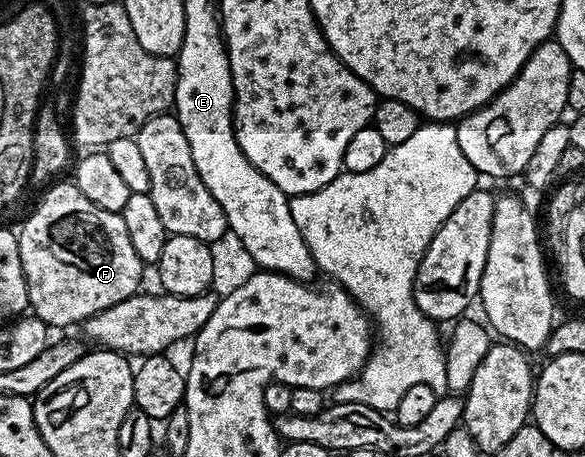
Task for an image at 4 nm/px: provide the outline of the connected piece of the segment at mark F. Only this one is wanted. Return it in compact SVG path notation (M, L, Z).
M69 180L54 181L42 194L45 195L41 203L34 208L25 227L19 230L17 239L32 313L50 328L77 326L137 294L142 289L143 263L131 244L131 236L127 236L127 224L123 224L120 214L107 212L107 208L99 208L99 204L91 204L91 200L87 200L87 196L83 196L83 192L79 192Z

